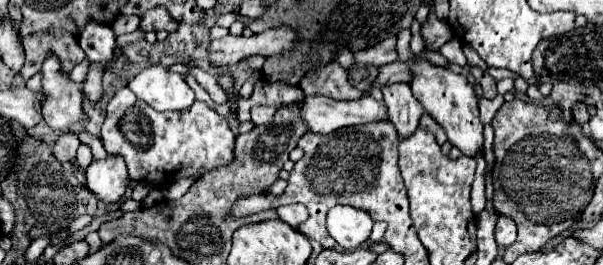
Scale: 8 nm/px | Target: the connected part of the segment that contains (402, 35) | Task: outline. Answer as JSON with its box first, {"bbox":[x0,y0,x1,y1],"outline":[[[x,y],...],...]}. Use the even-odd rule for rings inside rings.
{"bbox":[396,29,413,62],"outline":[[[404,29],[397,35],[396,51],[398,53],[398,60],[405,62],[413,57],[410,50],[411,30]]]}

